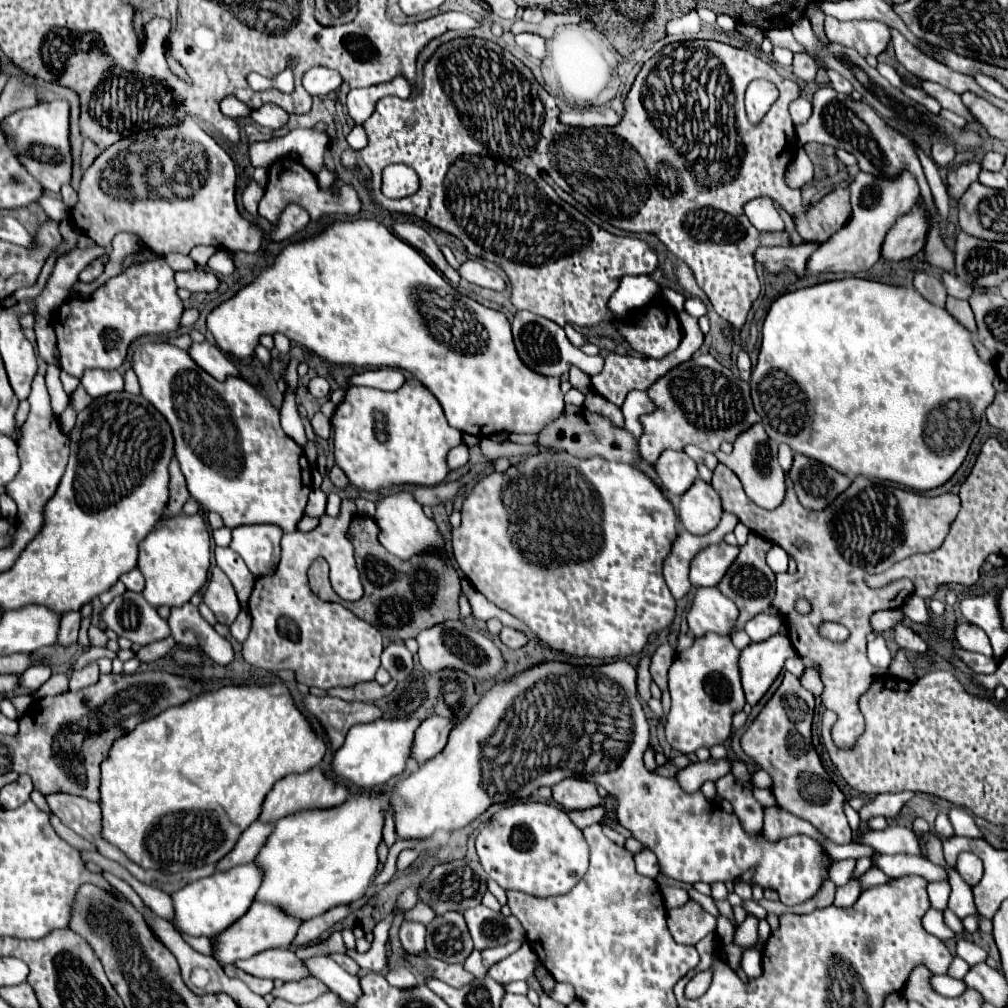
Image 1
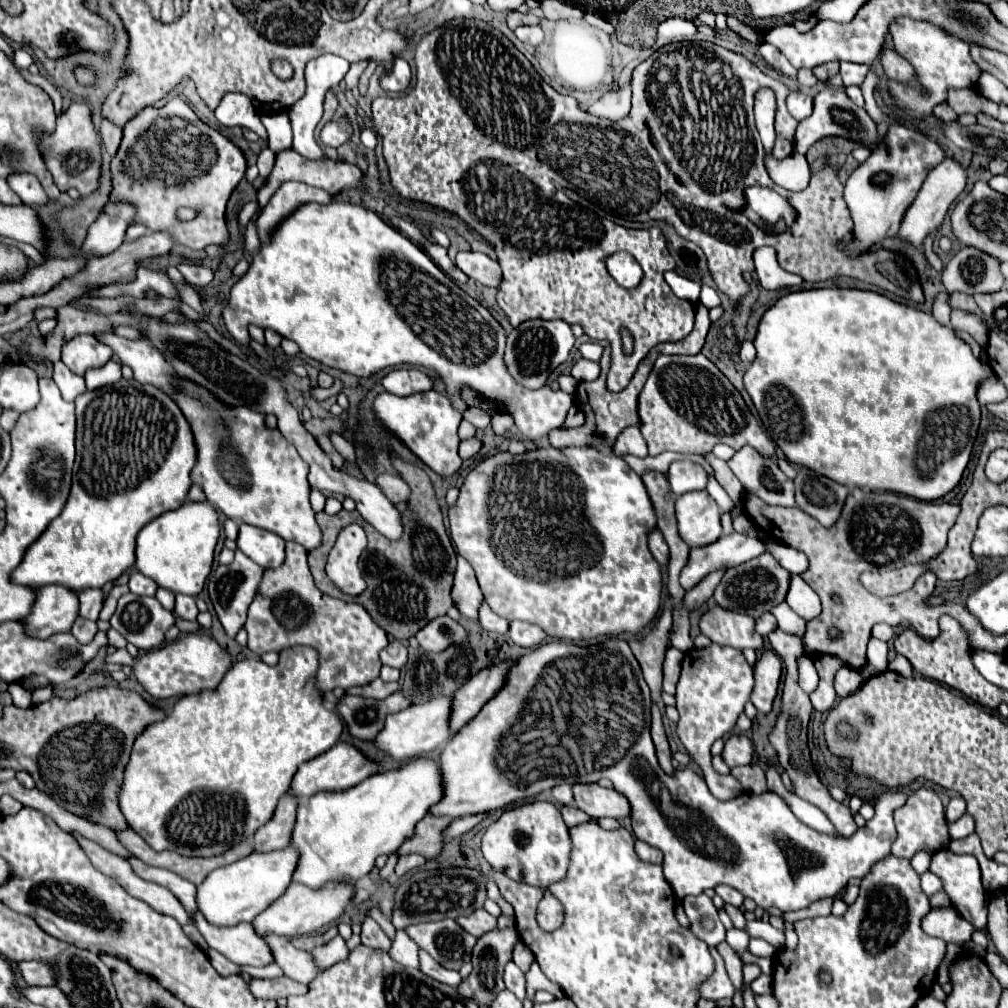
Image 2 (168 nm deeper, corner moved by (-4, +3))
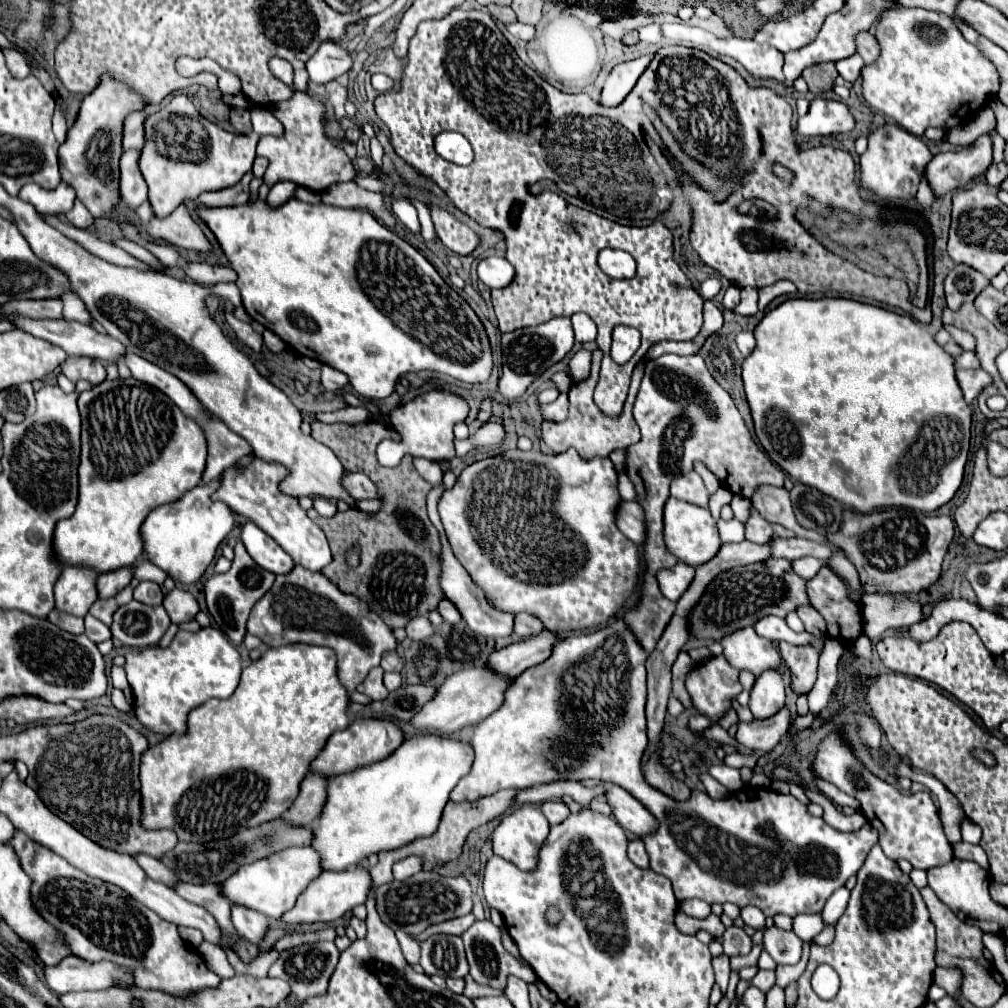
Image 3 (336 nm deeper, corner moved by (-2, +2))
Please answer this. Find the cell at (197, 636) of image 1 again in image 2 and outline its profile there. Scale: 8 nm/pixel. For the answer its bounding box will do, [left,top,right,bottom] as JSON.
[176,594,198,620]

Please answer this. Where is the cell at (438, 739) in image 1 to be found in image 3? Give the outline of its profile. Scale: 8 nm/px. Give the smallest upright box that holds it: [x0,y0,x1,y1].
[488,631,556,679]

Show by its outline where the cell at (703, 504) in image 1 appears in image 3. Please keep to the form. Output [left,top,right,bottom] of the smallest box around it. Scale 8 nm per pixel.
[664,497,722,567]

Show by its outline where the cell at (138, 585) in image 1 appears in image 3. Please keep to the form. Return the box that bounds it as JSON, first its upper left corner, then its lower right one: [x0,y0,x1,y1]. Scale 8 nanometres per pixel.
[134,581,164,605]

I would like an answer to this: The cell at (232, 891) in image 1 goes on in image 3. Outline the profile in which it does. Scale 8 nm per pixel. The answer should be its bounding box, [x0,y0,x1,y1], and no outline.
[220,847,320,919]

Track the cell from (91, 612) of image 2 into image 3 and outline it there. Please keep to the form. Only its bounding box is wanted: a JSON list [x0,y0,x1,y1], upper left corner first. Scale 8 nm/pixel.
[96,567,132,599]

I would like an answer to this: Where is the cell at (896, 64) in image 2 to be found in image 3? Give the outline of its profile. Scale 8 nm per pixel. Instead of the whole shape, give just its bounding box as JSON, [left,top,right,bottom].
[856,31,880,65]

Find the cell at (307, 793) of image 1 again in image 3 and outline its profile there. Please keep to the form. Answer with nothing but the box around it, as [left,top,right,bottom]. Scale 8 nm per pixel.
[310,719,402,779]

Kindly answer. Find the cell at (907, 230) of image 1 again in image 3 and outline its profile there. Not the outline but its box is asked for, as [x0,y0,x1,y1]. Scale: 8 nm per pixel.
[924,137,992,199]

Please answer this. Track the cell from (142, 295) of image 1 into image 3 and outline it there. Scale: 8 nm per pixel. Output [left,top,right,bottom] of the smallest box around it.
[60,357,106,385]

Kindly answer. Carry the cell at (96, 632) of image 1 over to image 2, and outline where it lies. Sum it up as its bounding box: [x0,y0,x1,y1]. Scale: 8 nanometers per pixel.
[70,618,98,644]

